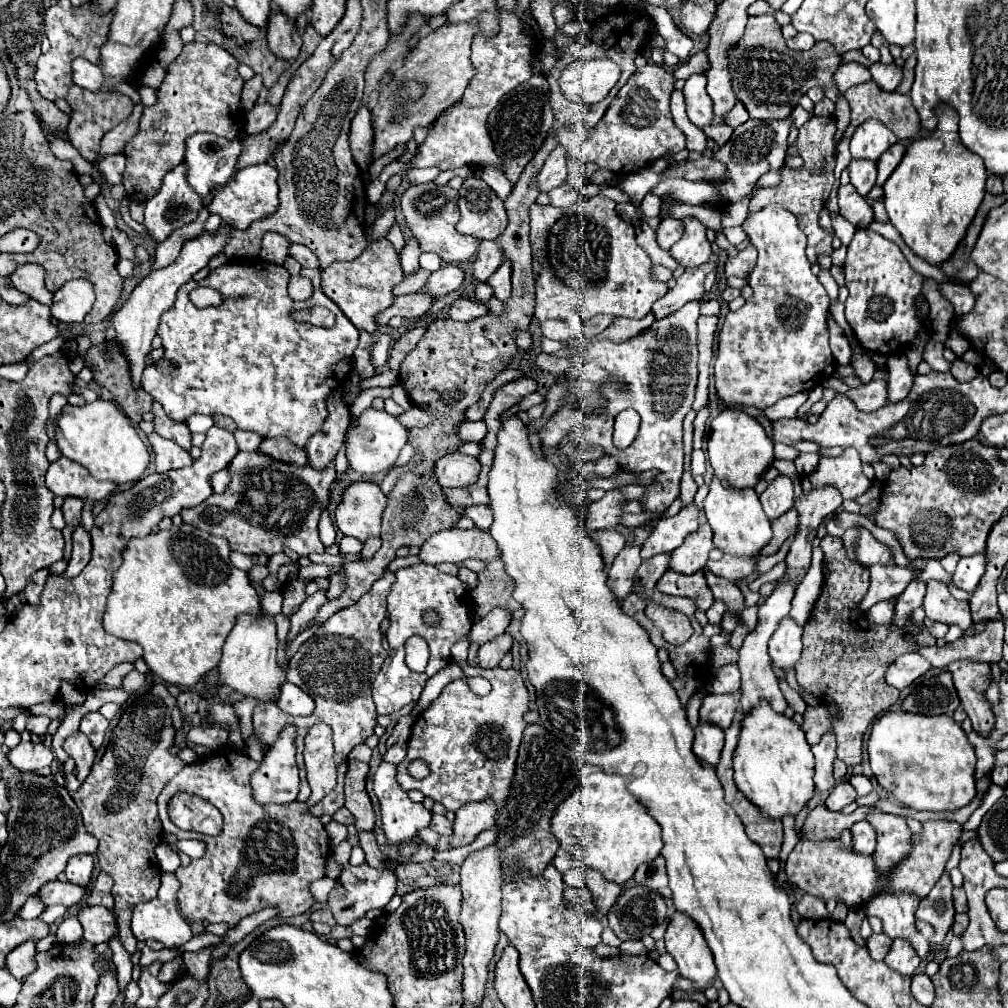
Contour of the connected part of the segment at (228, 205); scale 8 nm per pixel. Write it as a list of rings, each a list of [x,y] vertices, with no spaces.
[[[257,164],[241,168],[227,186],[217,186],[215,192],[211,192],[209,212],[219,214],[223,222],[233,224],[239,230],[245,230],[251,222],[265,218],[267,214],[273,214],[277,210],[277,170],[271,164]]]

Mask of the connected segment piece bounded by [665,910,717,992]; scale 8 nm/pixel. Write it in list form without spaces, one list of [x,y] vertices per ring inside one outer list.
[[[675,910],[673,916],[667,920],[665,948],[677,960],[681,976],[693,982],[693,990],[705,990],[717,976],[713,954],[709,954],[709,946],[705,946],[701,928],[693,922],[693,918],[681,914],[679,910]]]

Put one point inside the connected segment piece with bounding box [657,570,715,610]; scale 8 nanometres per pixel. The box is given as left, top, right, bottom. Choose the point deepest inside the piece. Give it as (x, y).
(694, 586)

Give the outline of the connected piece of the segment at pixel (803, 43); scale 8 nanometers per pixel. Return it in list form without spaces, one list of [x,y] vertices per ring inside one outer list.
[[[797,34],[797,36],[793,36],[791,40],[787,40],[787,46],[789,48],[795,48],[795,50],[807,50],[807,48],[811,48],[815,44],[815,40],[813,40],[813,36],[811,34]]]

